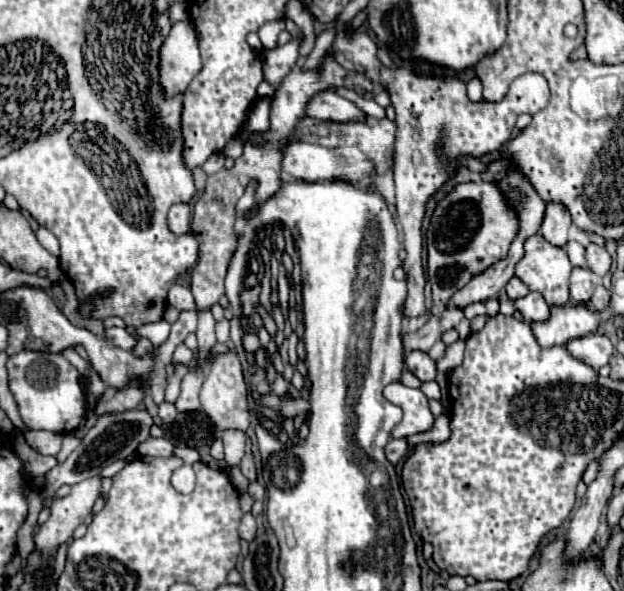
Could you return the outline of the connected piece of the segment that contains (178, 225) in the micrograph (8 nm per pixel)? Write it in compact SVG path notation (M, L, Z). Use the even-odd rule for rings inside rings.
M175 204L169 210L169 228L175 234L187 234L191 226L191 208L189 204Z

